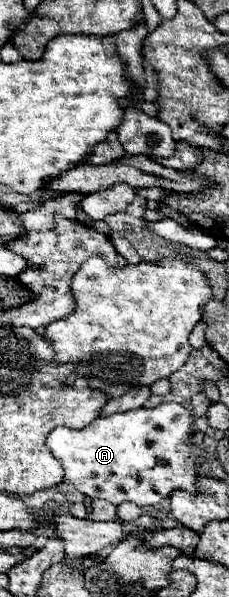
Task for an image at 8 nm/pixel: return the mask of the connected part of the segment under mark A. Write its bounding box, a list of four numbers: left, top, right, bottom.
[47,403,203,507]

